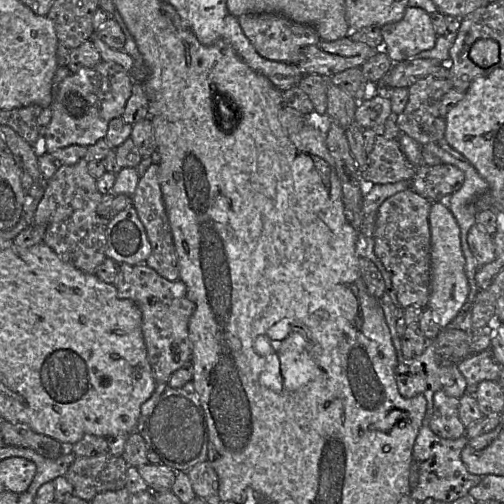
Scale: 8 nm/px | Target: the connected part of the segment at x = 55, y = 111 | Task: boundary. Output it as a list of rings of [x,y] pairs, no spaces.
[[[101,61],[92,68],[84,68],[67,76],[59,85],[52,101],[52,117],[41,148],[48,154],[71,145],[89,147],[105,139],[109,122],[123,115],[131,96],[133,83],[128,71],[114,62]]]

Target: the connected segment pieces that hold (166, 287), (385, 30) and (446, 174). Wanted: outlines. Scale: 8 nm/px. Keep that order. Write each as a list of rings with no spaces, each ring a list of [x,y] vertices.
[[[146,263],[138,265],[119,264],[115,282],[117,297],[130,299],[140,308],[142,313],[142,333],[147,349],[148,361],[151,365],[156,383],[167,383],[171,375],[191,359],[192,345],[189,339],[188,325],[195,311],[195,304],[187,298],[187,288],[182,280],[169,281],[159,275]]]
[[[410,6],[406,8],[405,14],[400,21],[382,26],[381,32],[383,37],[382,49],[393,63],[415,58],[420,52],[432,49],[438,36],[430,15],[422,8]]]
[[[421,165],[416,168],[411,188],[423,198],[434,202],[446,200],[462,186],[463,182],[463,171],[454,165]]]

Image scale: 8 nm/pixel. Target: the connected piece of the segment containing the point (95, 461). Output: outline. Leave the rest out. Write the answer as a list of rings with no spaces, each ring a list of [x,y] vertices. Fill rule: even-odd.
[[[109,452],[90,457],[77,457],[64,477],[73,486],[73,496],[88,502],[99,493],[125,487],[128,464],[122,456]]]

